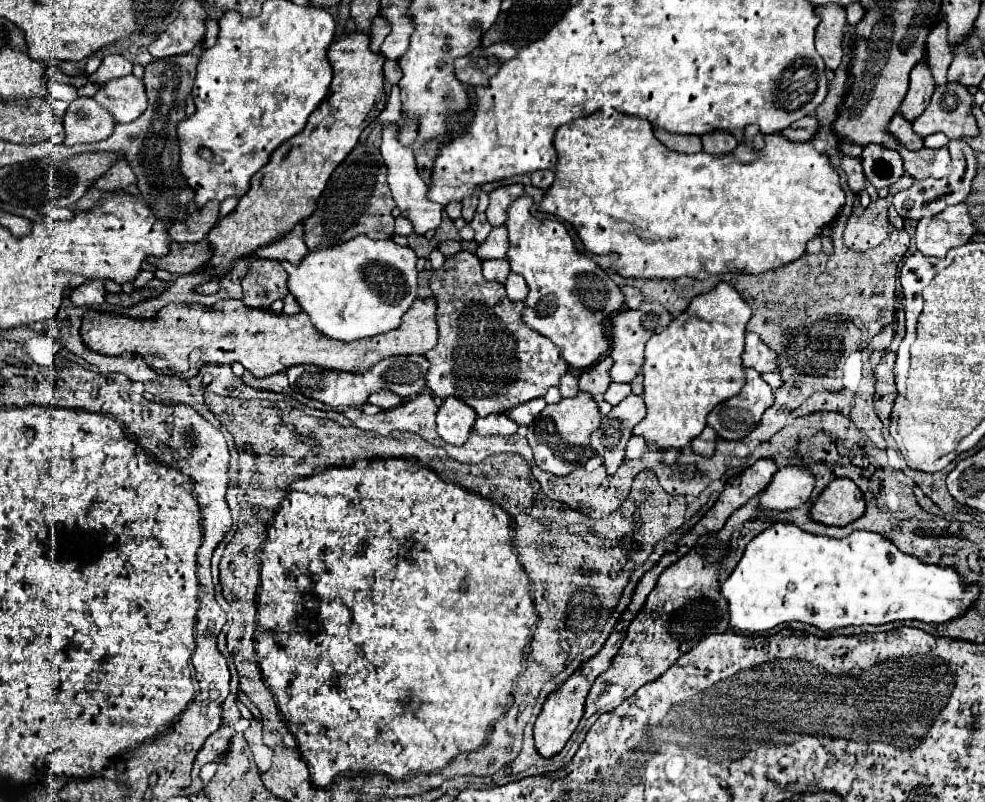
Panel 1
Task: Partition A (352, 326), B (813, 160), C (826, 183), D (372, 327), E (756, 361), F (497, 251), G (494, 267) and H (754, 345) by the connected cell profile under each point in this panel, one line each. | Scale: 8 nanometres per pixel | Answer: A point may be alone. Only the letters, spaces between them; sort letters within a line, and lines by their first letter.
A D
B C
E H
F
G

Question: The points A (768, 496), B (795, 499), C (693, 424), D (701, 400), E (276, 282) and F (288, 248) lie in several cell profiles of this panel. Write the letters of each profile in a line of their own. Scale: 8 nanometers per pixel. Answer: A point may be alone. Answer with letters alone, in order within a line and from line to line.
A B
C D
E
F

